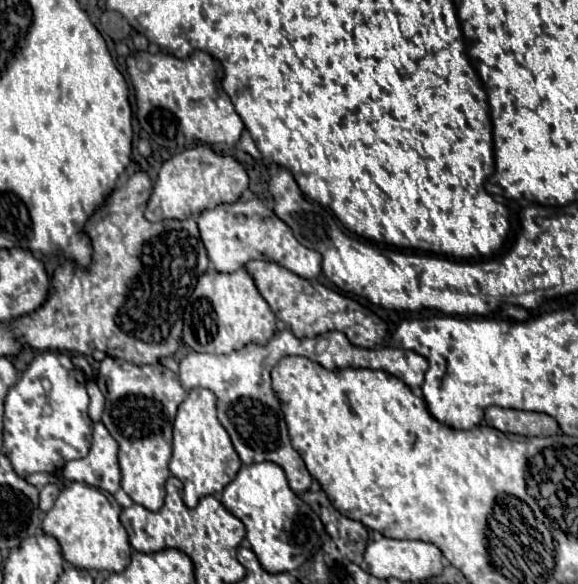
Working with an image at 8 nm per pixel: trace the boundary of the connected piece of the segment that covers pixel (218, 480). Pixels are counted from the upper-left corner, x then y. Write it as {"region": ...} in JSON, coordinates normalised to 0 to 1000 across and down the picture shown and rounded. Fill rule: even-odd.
{"region":[[[351,663],[330,666],[324,683],[310,693],[299,724],[299,786],[292,803],[317,824],[317,858],[324,868],[337,868],[355,848],[382,844],[417,803],[417,786],[403,769],[396,741],[375,717],[375,683],[369,670]]]}

